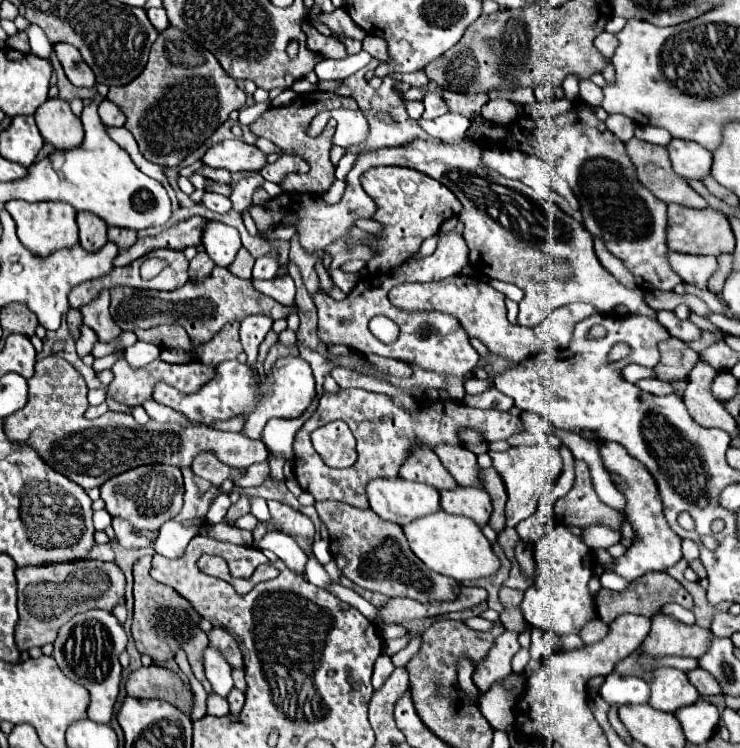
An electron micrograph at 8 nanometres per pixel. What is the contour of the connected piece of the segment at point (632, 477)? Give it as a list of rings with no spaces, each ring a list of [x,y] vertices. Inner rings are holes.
[[[602,441],[598,449],[600,449],[606,471],[610,475],[616,475],[626,487],[624,489],[624,497],[626,497],[624,513],[633,530],[636,531],[636,539],[632,545],[623,556],[613,559],[610,569],[631,582],[648,571],[666,571],[668,567],[676,565],[682,559],[682,551],[680,551],[682,539],[668,527],[664,519],[664,507],[660,501],[660,493],[656,491],[656,479],[648,473],[648,469],[644,469],[644,465],[640,465],[640,461],[630,457],[628,451],[620,443]]]

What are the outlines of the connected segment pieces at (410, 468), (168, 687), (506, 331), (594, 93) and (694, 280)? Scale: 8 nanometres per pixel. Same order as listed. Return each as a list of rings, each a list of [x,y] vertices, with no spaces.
[[[420,445],[420,449],[416,449],[416,453],[408,457],[408,461],[404,461],[404,467],[400,467],[400,477],[418,483],[428,483],[436,489],[456,487],[456,481],[450,473],[446,473],[444,465],[432,453],[432,449],[428,449],[428,445]]]
[[[140,667],[130,673],[126,681],[126,695],[136,699],[146,697],[164,697],[176,703],[184,713],[190,715],[192,709],[192,691],[174,671],[164,667]]]
[[[452,275],[442,281],[432,281],[432,283],[404,283],[396,285],[388,293],[390,301],[406,311],[442,311],[460,321],[468,337],[480,339],[492,353],[520,363],[526,357],[532,357],[540,353],[546,347],[554,349],[564,349],[572,337],[574,325],[590,315],[596,313],[592,305],[585,303],[573,303],[560,307],[553,311],[546,321],[534,328],[518,327],[510,325],[506,319],[506,305],[504,305],[504,295],[496,289],[492,289],[486,281],[472,279],[466,275]]]
[[[590,79],[580,81],[580,99],[588,105],[598,107],[602,103],[602,89],[598,85],[594,85]]]
[[[668,251],[668,259],[672,269],[682,277],[684,283],[696,285],[700,289],[708,289],[708,279],[718,271],[716,257],[702,257],[702,255],[682,255]]]

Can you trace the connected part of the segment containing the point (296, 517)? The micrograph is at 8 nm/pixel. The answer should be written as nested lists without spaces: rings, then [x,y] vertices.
[[[268,501],[268,509],[272,513],[274,525],[278,525],[282,531],[294,533],[294,535],[304,535],[310,539],[314,537],[314,525],[304,513],[292,509],[280,501]]]

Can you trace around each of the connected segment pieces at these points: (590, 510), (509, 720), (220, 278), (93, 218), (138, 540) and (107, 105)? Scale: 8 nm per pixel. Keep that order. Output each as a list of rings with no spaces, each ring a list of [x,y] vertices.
[[[576,459],[576,483],[566,497],[559,499],[554,507],[558,507],[558,515],[566,525],[584,527],[584,525],[608,525],[614,531],[622,529],[624,515],[604,505],[592,485],[590,469],[584,461]]]
[[[504,679],[496,681],[488,693],[480,695],[480,711],[498,731],[508,731],[514,725],[514,695]]]
[[[214,267],[204,281],[198,281],[198,283],[188,281],[184,287],[174,291],[146,291],[146,289],[132,289],[124,285],[110,289],[110,315],[120,329],[132,331],[140,327],[148,329],[152,325],[178,323],[188,331],[190,343],[194,347],[208,343],[228,321],[242,321],[244,317],[254,313],[262,313],[272,319],[282,319],[282,317],[288,317],[290,311],[296,311],[296,307],[288,309],[280,305],[272,297],[258,293],[248,279],[234,277],[228,269],[220,269],[220,267]]]
[[[80,211],[76,217],[78,223],[78,239],[80,245],[88,251],[98,251],[108,239],[106,239],[106,229],[108,225],[94,213]]]
[[[112,519],[112,527],[116,533],[116,541],[126,549],[142,549],[150,545],[150,537],[146,533],[138,533],[124,519]]]
[[[104,99],[98,105],[98,113],[100,113],[100,119],[104,121],[104,125],[108,125],[108,127],[122,127],[124,121],[126,121],[124,113],[112,101],[108,101],[108,99]]]

